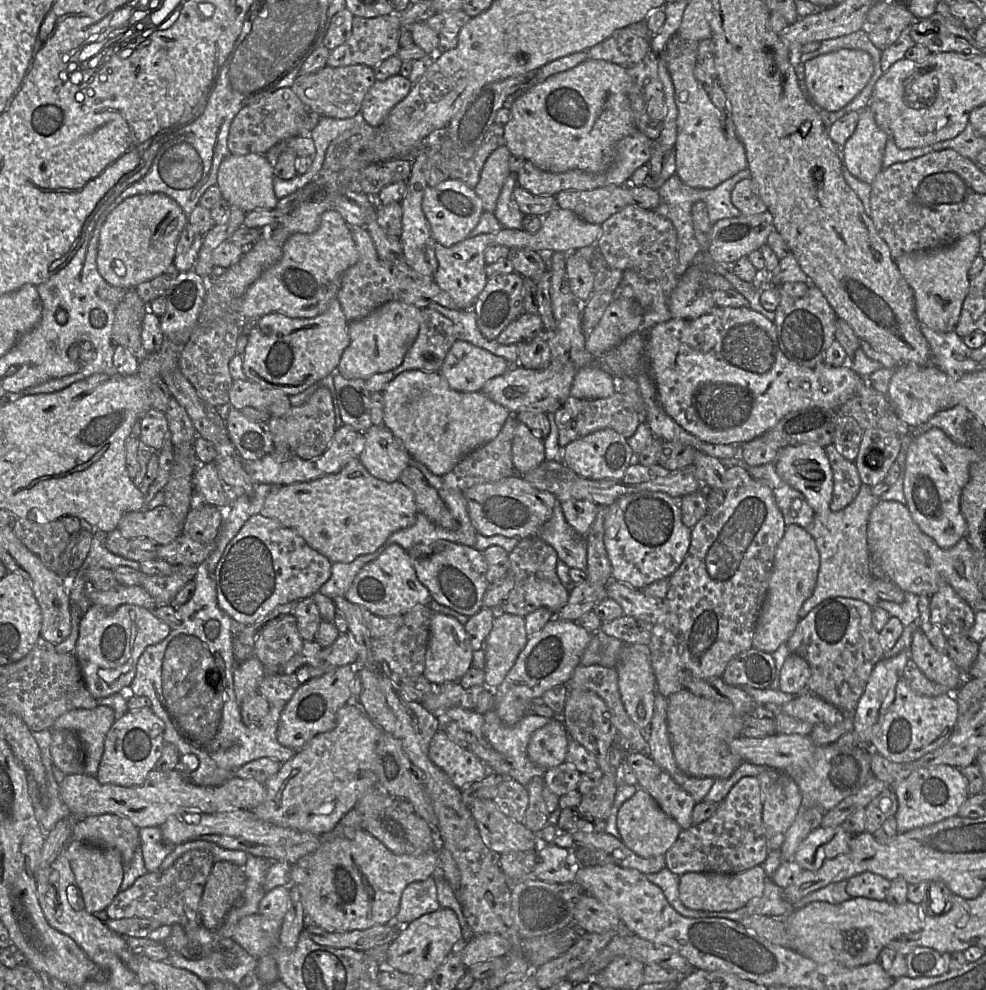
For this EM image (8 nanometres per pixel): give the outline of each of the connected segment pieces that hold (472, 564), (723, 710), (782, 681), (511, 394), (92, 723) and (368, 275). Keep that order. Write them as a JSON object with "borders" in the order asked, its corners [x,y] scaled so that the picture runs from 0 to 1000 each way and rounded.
{"borders":[[[[454,545],[423,549],[413,558],[423,584],[435,596],[440,607],[475,623],[490,614],[490,603],[497,591],[493,585],[495,569],[490,558]]],[[[693,695],[676,705],[675,722],[683,763],[694,782],[736,787],[754,770],[739,755],[741,748],[752,742],[754,724],[740,711],[705,702]]],[[[801,660],[792,675],[789,696],[795,700],[809,702],[818,698],[822,682],[818,668],[809,661]]],[[[562,364],[549,374],[534,373],[528,369],[519,370],[512,378],[494,385],[487,396],[514,412],[522,421],[527,415],[563,417],[579,400],[580,387],[587,374],[580,366]]],[[[114,715],[75,716],[60,723],[52,738],[71,736],[77,739],[86,762],[85,782],[96,784],[105,759],[108,741],[117,728]]],[[[356,229],[356,234],[364,261],[347,277],[342,296],[342,301],[354,325],[371,320],[394,304],[407,304],[426,312],[442,305],[456,312],[465,312],[455,297],[445,290],[440,281],[420,274],[413,266],[398,266],[387,263],[370,229]]]]}

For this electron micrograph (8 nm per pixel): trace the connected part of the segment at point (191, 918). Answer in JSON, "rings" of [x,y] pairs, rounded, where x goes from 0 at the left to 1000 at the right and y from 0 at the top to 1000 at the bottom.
{"rings":[[[193,859],[187,862],[168,879],[149,881],[138,888],[130,898],[121,900],[108,921],[112,928],[148,927],[161,931],[164,934],[183,934],[191,947],[193,964],[202,964],[204,956],[192,946],[194,942],[205,934],[202,913],[207,895],[216,874],[212,862],[206,859]]]}

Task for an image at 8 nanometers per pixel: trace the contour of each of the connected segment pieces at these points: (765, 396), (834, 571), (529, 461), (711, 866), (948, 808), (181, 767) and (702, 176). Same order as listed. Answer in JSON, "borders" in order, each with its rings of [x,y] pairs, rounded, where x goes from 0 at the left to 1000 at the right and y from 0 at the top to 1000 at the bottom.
{"borders":[[[[725,309],[719,316],[714,317],[706,322],[693,323],[682,321],[678,324],[668,326],[659,331],[655,336],[642,336],[638,338],[628,348],[613,357],[610,361],[601,361],[599,368],[605,368],[620,377],[626,385],[629,382],[645,382],[648,378],[658,378],[665,390],[667,405],[674,415],[688,429],[700,438],[706,440],[712,445],[729,448],[729,449],[754,449],[783,433],[792,423],[801,417],[819,412],[832,411],[849,415],[858,405],[868,398],[879,382],[872,380],[860,368],[846,371],[833,367],[827,371],[816,371],[800,364],[792,355],[787,329],[784,324],[761,310],[738,310]]],[[[875,489],[868,503],[851,516],[839,515],[826,520],[816,535],[825,542],[831,558],[832,570],[825,599],[813,610],[810,623],[816,623],[834,607],[855,603],[873,606],[883,614],[889,612],[892,604],[886,595],[884,565],[879,549],[881,521],[891,503],[886,501],[881,490]]],[[[526,426],[519,444],[519,466],[522,476],[530,480],[553,465],[552,444]]],[[[752,786],[729,812],[723,824],[691,839],[687,849],[674,862],[675,877],[691,885],[698,881],[752,882],[773,874],[780,862],[773,819],[770,786]]],[[[883,758],[882,778],[883,783],[899,791],[910,805],[911,816],[908,826],[912,841],[970,824],[975,813],[984,804],[982,788],[974,777],[967,774],[954,772],[924,779],[914,771],[904,770],[890,760]]],[[[260,489],[254,499],[235,500],[232,512],[223,513],[225,528],[219,543],[219,554],[208,567],[200,571],[196,602],[189,609],[180,612],[182,631],[173,635],[163,648],[148,654],[139,668],[138,681],[132,690],[131,702],[151,705],[154,719],[166,730],[167,751],[176,753],[183,763],[178,777],[189,789],[200,794],[223,794],[238,784],[238,778],[252,770],[272,765],[288,771],[301,760],[286,754],[281,747],[282,730],[291,709],[282,707],[274,710],[274,718],[262,735],[252,735],[245,729],[243,711],[236,692],[236,680],[240,672],[236,661],[238,628],[222,614],[217,587],[218,575],[229,552],[255,521],[265,518],[270,502],[278,492],[282,491]]],[[[687,31],[675,44],[673,60],[683,82],[688,109],[688,135],[684,147],[686,176],[697,188],[722,191],[758,171],[759,164],[754,144],[748,138],[737,137],[732,129],[727,109],[704,77],[708,44],[692,40]]]]}

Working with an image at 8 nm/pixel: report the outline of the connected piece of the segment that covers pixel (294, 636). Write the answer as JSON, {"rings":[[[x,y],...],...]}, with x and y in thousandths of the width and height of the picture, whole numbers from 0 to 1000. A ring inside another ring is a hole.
{"rings":[[[290,620],[270,630],[257,652],[258,663],[267,670],[270,681],[286,681],[286,673],[307,652],[300,623]]]}

